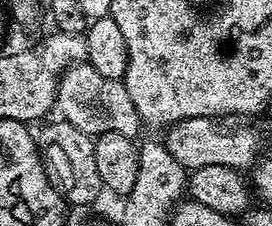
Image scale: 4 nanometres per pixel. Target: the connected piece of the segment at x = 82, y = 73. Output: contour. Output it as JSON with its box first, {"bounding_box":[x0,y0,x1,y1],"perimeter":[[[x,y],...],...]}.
{"bounding_box":[56,63,142,138],"perimeter":[[[73,63],[59,74],[56,105],[58,113],[60,109],[59,116],[74,123],[78,131],[93,135],[118,131],[118,135],[139,138],[142,122],[123,80],[106,79],[106,75],[98,75],[98,71],[94,71],[94,67],[87,63]]]}

